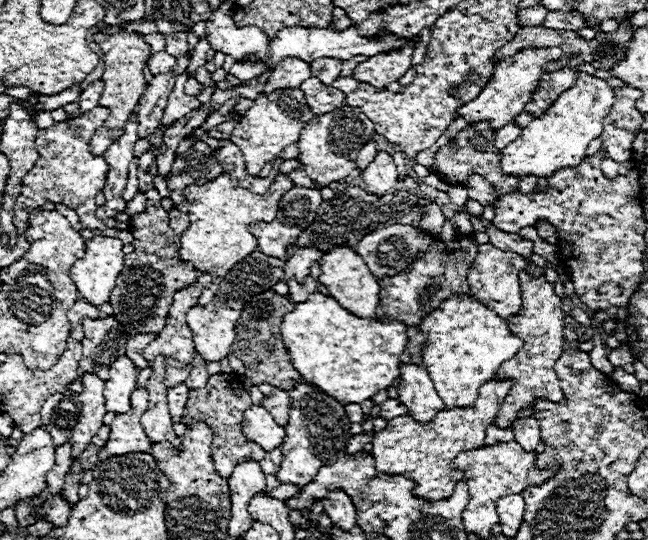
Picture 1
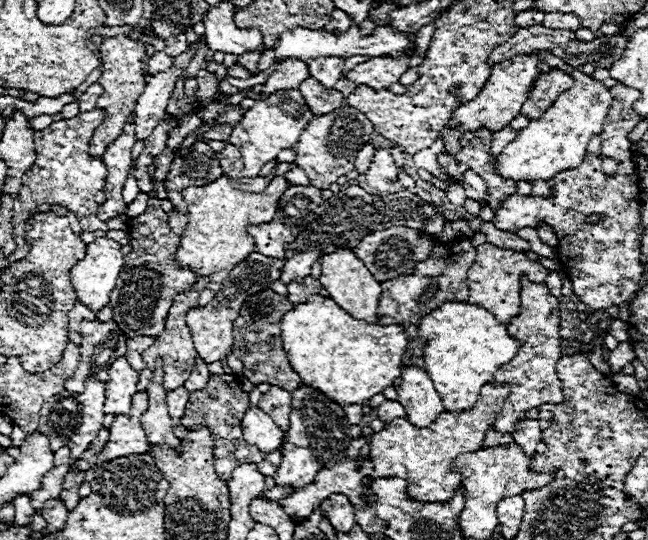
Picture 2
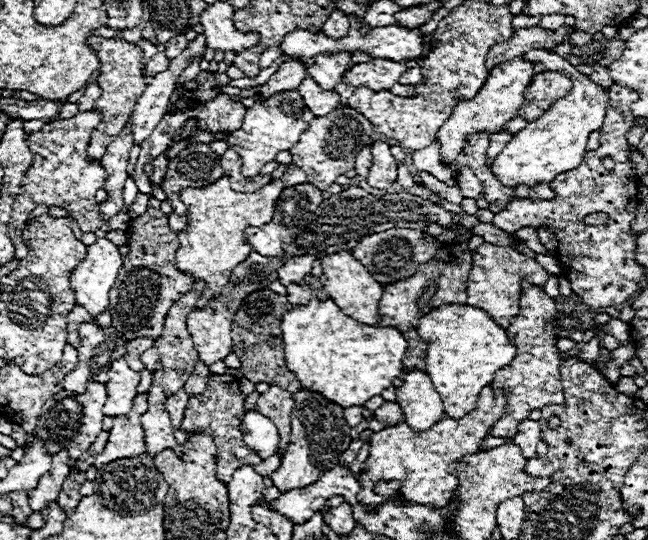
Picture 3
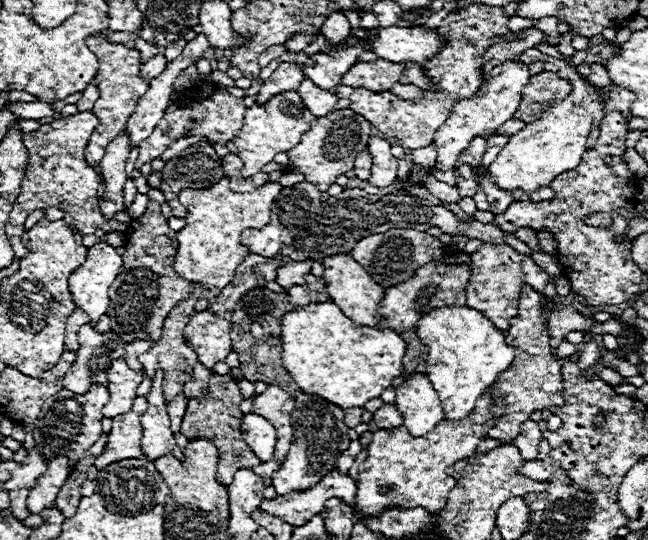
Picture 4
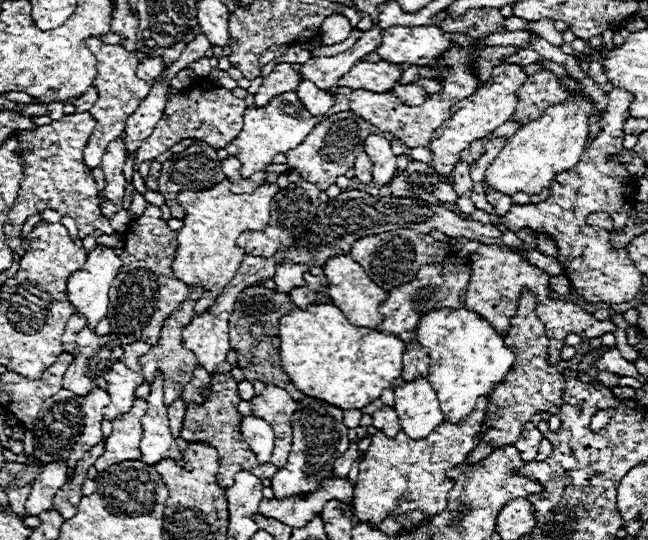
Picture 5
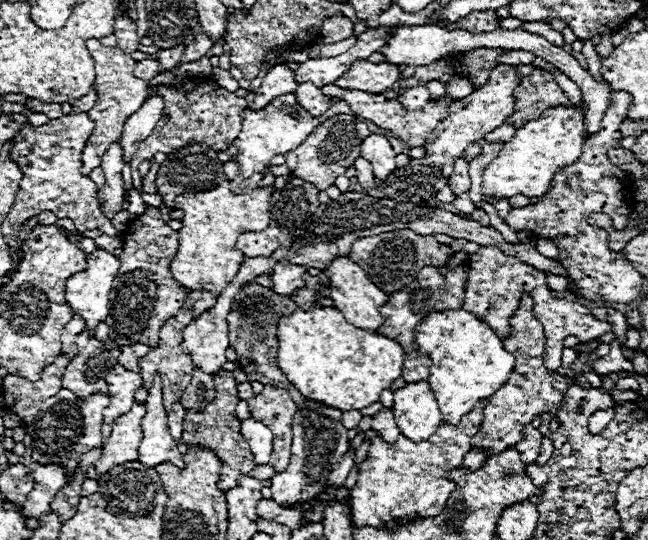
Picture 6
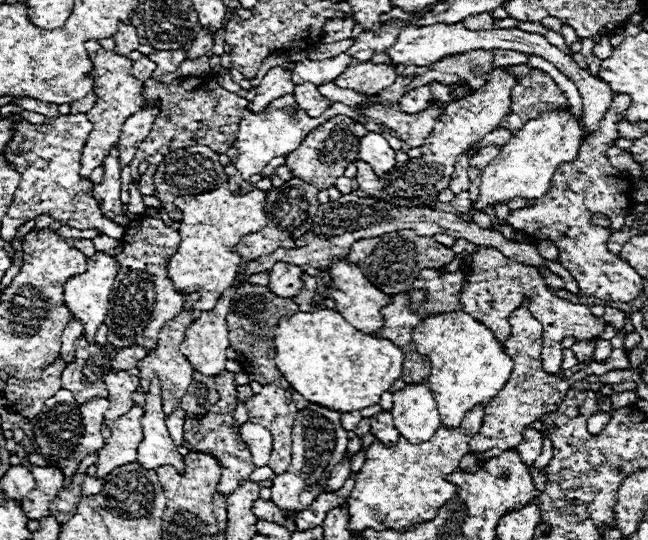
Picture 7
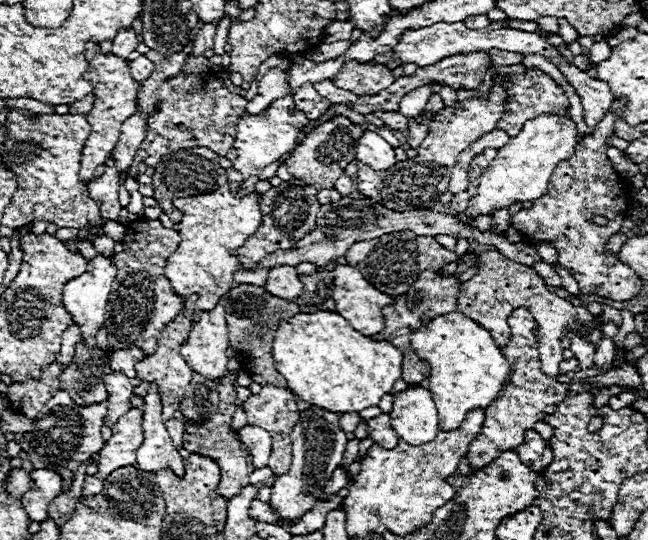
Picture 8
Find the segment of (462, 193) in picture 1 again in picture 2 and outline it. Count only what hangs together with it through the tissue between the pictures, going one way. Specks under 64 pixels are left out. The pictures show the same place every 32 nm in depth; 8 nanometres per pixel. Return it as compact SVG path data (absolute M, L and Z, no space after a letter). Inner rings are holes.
M452 184L452 186L444 188L444 194L446 194L446 198L448 198L452 204L456 204L456 206L462 206L464 200L466 200L464 190L462 190L460 184Z

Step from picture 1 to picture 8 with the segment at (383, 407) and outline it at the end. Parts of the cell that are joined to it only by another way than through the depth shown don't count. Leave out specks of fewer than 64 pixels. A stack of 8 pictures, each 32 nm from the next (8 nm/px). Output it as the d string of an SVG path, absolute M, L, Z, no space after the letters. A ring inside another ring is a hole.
M380 414L368 420L368 436L382 448L394 448L398 444L398 436L390 426L390 416Z

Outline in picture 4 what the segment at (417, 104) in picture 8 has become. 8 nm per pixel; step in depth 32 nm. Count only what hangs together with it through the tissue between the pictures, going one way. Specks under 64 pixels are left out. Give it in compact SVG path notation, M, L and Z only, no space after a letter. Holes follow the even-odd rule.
M396 84L390 92L394 92L398 98L402 98L402 100L410 100L410 102L418 102L418 100L422 98L422 90L420 90L418 86L414 86L414 84L406 84L406 86Z

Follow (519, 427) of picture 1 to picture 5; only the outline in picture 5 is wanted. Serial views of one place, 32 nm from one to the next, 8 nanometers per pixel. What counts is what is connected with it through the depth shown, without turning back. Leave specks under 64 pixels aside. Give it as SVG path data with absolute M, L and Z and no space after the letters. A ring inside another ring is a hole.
M530 422L530 424L524 424L522 426L522 436L520 440L514 444L518 450L520 450L520 456L524 462L532 462L536 460L536 454L538 454L538 446L540 446L540 440L542 440L542 432Z

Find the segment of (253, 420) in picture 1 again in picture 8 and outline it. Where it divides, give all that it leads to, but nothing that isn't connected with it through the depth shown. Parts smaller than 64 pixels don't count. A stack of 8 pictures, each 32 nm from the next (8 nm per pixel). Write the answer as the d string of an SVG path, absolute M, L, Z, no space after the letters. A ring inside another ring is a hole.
M246 424L238 432L238 440L250 450L250 454L254 458L254 468L268 466L268 458L270 458L270 452L272 452L272 438L266 430Z

